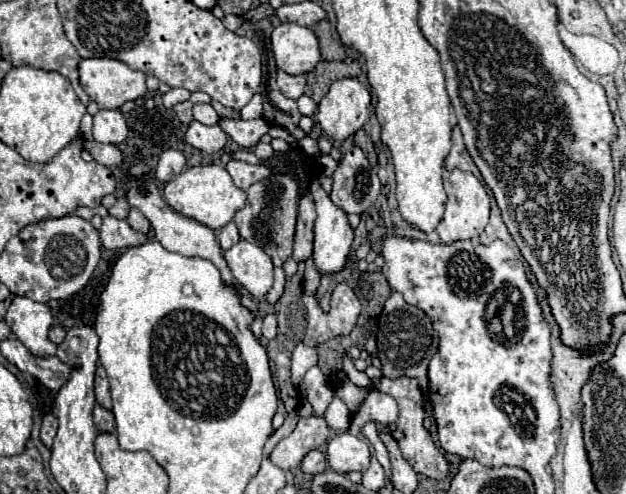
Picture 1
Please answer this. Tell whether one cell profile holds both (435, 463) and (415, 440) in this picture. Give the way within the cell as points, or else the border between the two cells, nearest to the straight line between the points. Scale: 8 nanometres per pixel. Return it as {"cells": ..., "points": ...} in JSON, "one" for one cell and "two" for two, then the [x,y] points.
{"cells":"one","points":[[426,450]]}

